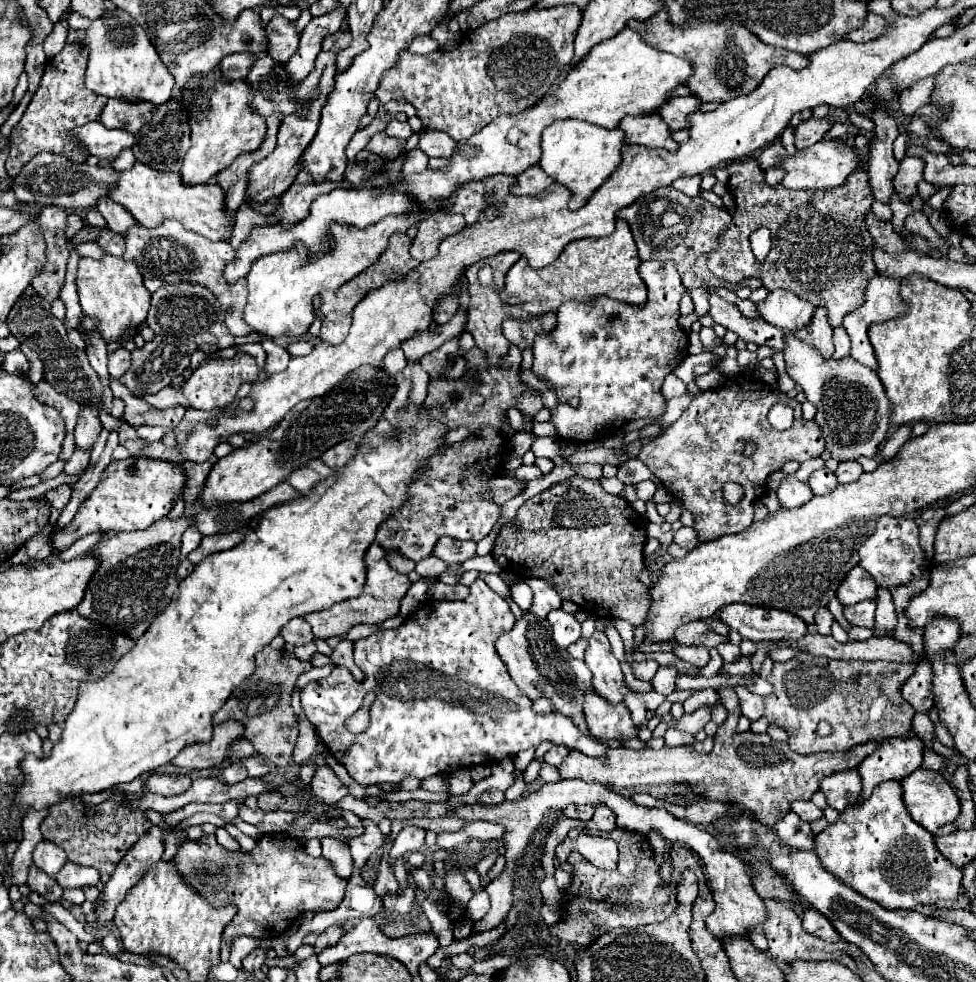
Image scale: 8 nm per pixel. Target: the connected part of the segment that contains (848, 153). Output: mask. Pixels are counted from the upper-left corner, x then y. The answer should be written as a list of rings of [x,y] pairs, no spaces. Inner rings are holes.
[[[819,141],[809,149],[799,149],[795,155],[785,157],[785,161],[779,163],[779,167],[785,167],[787,175],[781,181],[781,185],[789,187],[789,189],[805,189],[805,191],[827,191],[827,189],[835,189],[841,187],[847,177],[853,171],[859,171],[863,167],[863,157],[855,151],[855,147],[845,145],[843,141]]]

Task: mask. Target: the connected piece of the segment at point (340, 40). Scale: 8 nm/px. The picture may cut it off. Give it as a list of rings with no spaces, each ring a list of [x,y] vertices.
[[[337,31],[335,35],[329,35],[325,41],[323,41],[323,51],[343,51],[351,45],[351,35],[347,35],[347,31]]]

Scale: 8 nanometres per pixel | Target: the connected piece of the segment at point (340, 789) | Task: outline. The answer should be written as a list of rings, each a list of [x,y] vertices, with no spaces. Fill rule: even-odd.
[[[327,765],[315,767],[311,791],[313,791],[313,795],[319,795],[319,799],[327,801],[329,805],[335,805],[339,799],[343,799],[349,793],[347,787],[341,785],[341,781],[335,777],[331,767],[327,767]]]

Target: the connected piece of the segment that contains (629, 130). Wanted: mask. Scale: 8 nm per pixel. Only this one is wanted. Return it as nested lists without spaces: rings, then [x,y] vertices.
[[[627,115],[621,119],[621,131],[625,133],[625,143],[661,147],[667,151],[677,151],[677,143],[671,139],[671,131],[661,115]]]

